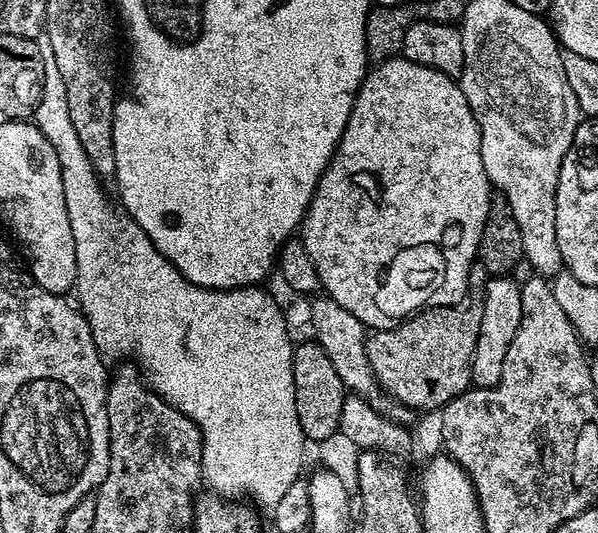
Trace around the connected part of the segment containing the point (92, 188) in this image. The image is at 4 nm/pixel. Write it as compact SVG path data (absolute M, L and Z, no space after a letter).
M46 41L39 43L39 48L41 49L41 57L45 61L45 77L43 78L43 92L41 93L41 101L37 105L33 116L33 122L36 127L41 129L41 133L45 133L45 137L49 141L49 145L53 145L57 149L57 161L61 161L61 185L63 186L63 196L65 197L65 209L69 209L69 229L73 229L73 245L77 249L77 277L75 278L75 286L73 288L74 294L79 294L79 299L77 298L78 306L81 308L83 316L87 318L87 324L89 329L93 333L93 341L97 345L99 354L106 357L108 360L111 359L123 359L119 361L134 361L141 368L142 374L145 376L146 382L149 384L152 391L156 391L160 397L166 400L167 403L172 403L177 410L181 413L185 413L185 417L189 417L197 426L199 426L199 431L203 434L203 473L206 479L206 482L209 484L212 483L214 490L219 492L222 496L225 497L243 497L239 495L252 495L256 499L254 502L258 504L260 508L267 507L267 509L273 509L281 497L284 496L289 490L289 485L293 485L293 481L297 481L301 477L301 472L299 471L303 467L303 443L305 444L305 436L301 425L299 424L299 417L297 415L297 401L295 400L295 382L293 381L293 357L295 356L293 350L293 342L291 343L291 335L287 332L287 319L283 316L283 311L281 308L275 304L275 299L267 291L262 291L264 288L259 285L252 285L249 287L231 287L228 291L214 291L208 287L202 287L201 285L195 285L190 283L189 280L183 276L179 270L162 255L162 253L155 248L153 241L149 241L149 237L137 226L136 223L131 219L130 215L124 213L116 204L113 202L111 204L111 199L109 196L103 192L103 187L101 184L101 177L96 173L95 166L91 164L89 157L85 155L85 149L81 149L81 141L77 141L77 132L73 130L73 121L69 121L69 100L65 98L65 81L61 81L61 69L57 69L57 61L53 57L53 45L49 45Z

